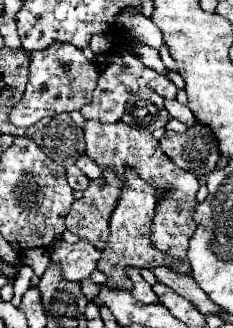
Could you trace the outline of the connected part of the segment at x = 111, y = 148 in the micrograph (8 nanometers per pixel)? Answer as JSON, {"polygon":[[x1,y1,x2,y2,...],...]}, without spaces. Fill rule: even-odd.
{"polygon":[[85,120,83,126,85,132,85,144,87,150,85,154,101,168,109,168,115,172,115,176,125,182,125,170,131,168,135,170,143,180,151,182,151,186,155,186,159,200,157,200,157,208,155,208,155,218,153,218,153,226,151,226,151,246,161,250,161,252,169,252,171,258,175,258,177,262,181,262,183,266,169,266,173,272,189,276,191,274,191,266,187,260,187,242,191,238,191,234,195,232,195,220,193,220,193,212,197,206,195,194,199,190,199,182,197,176,191,172,185,172,181,168,177,168,161,150,159,142,143,130,135,130,123,122,115,122,115,124,101,124,95,120]]}

